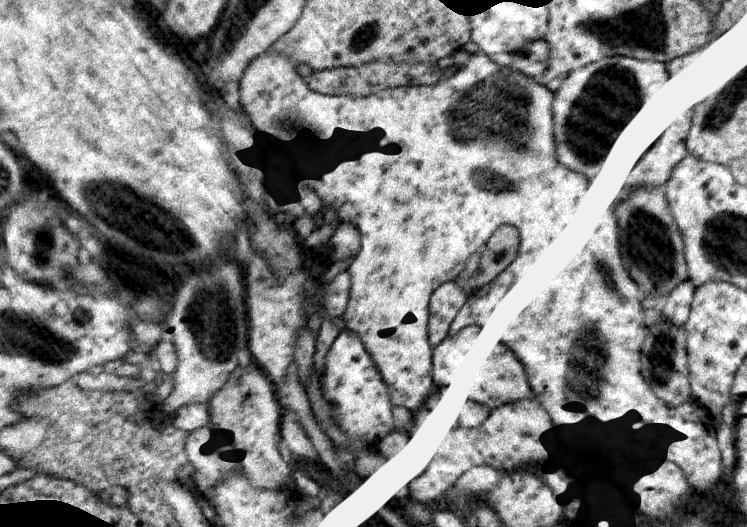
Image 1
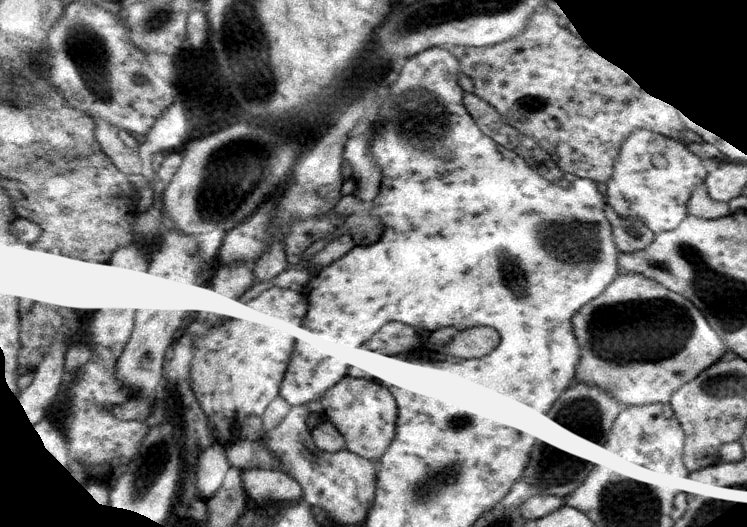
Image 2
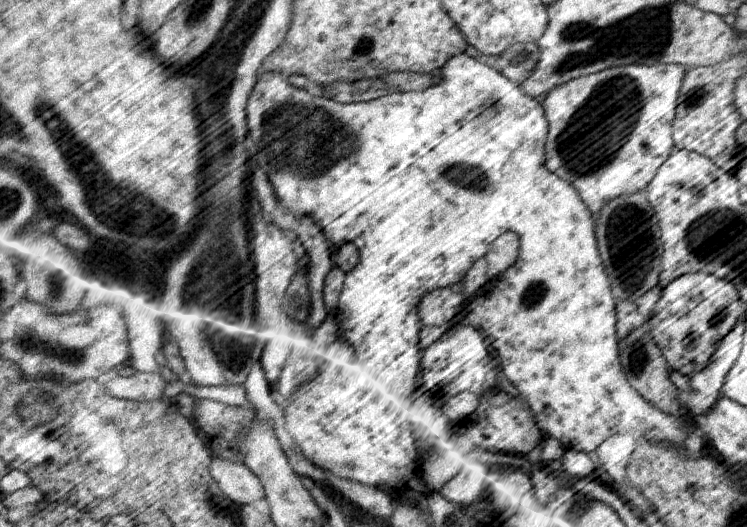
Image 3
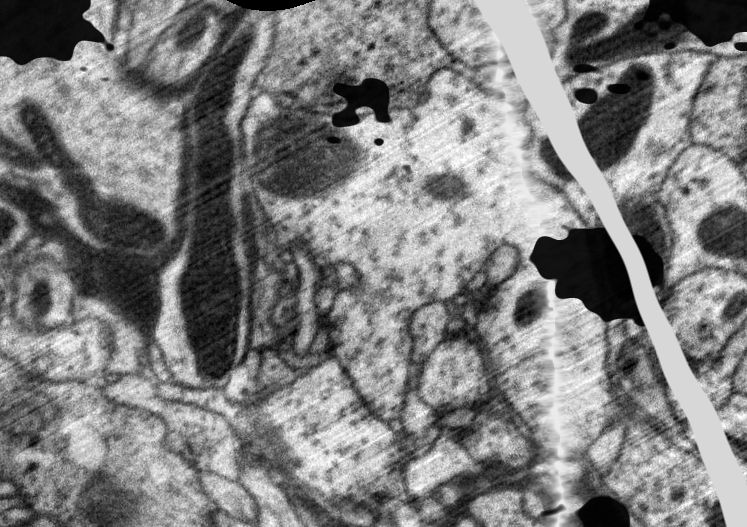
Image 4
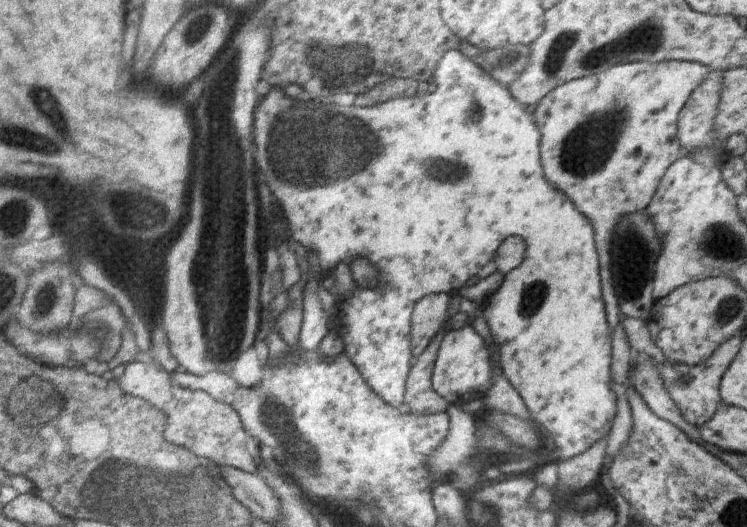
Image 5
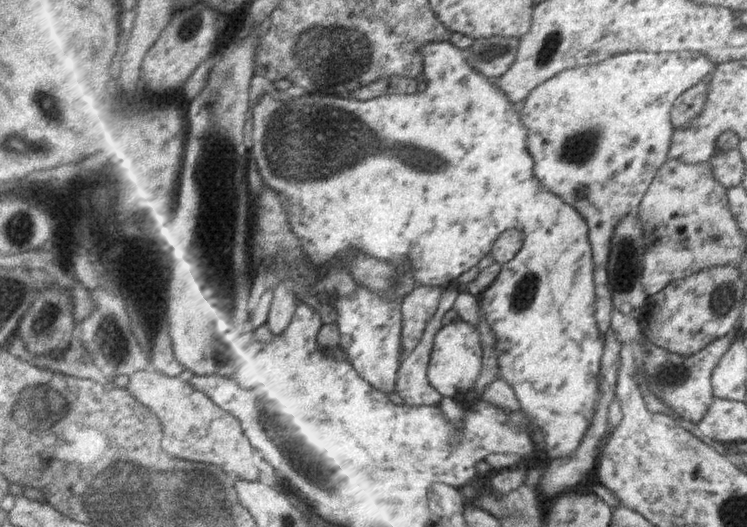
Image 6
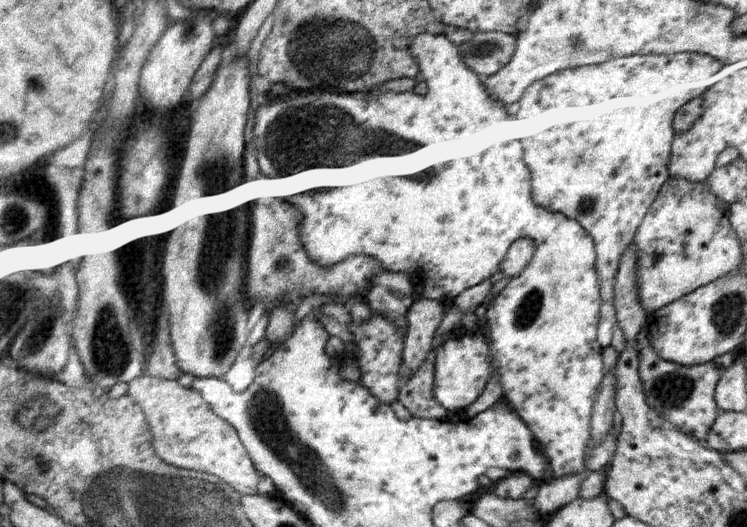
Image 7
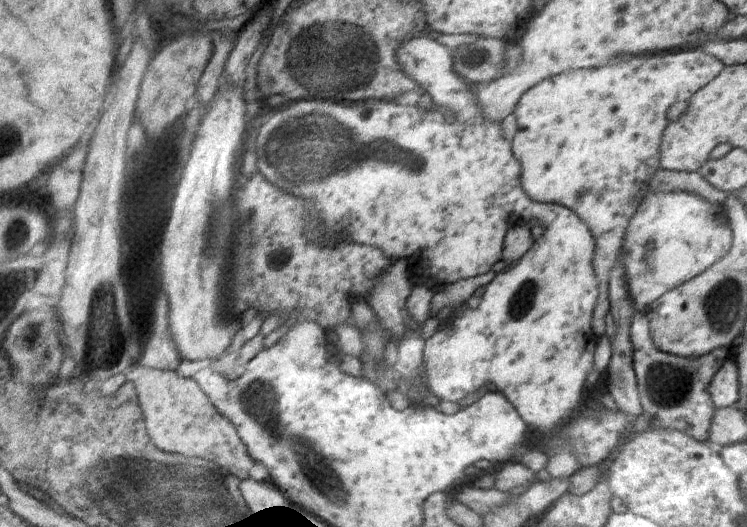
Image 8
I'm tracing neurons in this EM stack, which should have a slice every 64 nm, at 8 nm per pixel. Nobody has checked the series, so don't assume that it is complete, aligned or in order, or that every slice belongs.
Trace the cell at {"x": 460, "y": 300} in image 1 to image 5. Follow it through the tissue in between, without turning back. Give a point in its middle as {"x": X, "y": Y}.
{"x": 429, "y": 314}

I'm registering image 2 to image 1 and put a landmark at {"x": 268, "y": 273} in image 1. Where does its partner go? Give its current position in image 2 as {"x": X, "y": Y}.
{"x": 298, "y": 192}

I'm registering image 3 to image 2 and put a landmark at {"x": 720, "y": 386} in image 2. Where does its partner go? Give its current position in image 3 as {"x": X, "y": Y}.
{"x": 698, "y": 98}

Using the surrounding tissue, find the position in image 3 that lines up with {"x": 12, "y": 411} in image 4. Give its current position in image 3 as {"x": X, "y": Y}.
{"x": 25, "y": 405}

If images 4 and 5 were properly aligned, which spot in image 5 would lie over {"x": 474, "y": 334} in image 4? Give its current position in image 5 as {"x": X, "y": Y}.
{"x": 481, "y": 325}

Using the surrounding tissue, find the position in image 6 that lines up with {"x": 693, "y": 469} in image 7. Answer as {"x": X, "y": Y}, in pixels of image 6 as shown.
{"x": 688, "y": 459}

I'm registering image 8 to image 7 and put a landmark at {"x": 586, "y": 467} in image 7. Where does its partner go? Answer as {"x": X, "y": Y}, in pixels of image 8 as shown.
{"x": 584, "y": 462}

